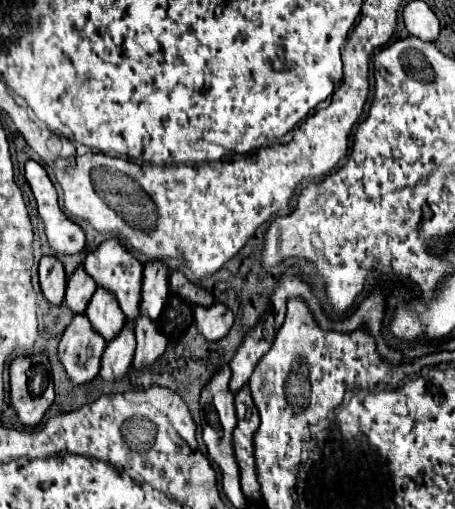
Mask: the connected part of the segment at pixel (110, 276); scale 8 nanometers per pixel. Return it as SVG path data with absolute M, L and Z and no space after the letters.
M106 239L94 251L88 253L84 261L84 269L94 277L100 287L106 287L116 295L120 309L128 319L136 319L140 315L140 293L142 293L142 263L116 239Z

